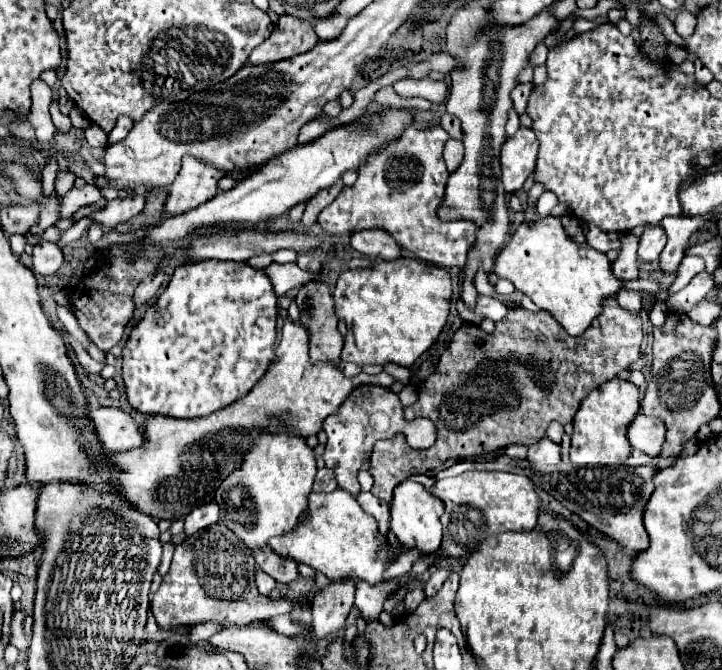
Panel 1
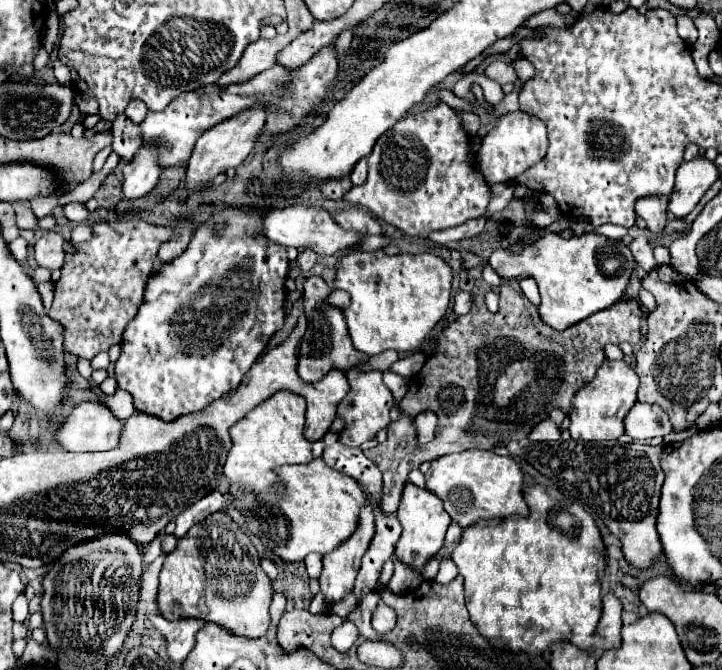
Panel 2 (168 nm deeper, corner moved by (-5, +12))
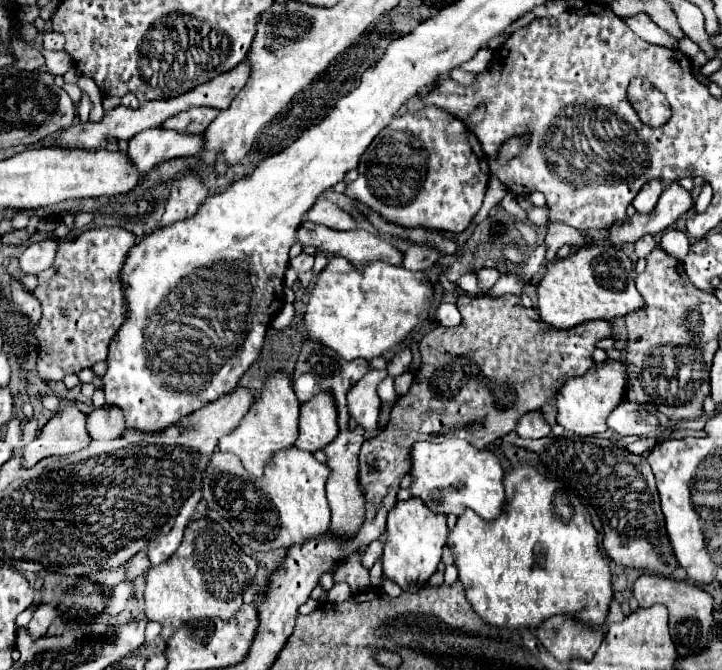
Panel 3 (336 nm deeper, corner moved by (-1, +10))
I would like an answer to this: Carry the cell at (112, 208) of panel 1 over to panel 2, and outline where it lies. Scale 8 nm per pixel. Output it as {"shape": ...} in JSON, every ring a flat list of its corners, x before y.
{"shape":[[142,146,140,152,134,156,132,162,124,166,124,184,122,194,124,198,136,200,146,196,158,182,160,168,156,164,156,150,150,146]]}

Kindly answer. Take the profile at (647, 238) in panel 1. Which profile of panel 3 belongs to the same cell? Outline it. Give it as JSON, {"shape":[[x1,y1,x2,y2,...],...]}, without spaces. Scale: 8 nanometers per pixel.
{"shape":[[658,180,646,182,646,184,642,186,642,190,640,190,640,194,634,198,632,206,634,206,638,212,642,212,642,214,652,212,654,206,656,206,656,202,658,202,658,198,660,198,660,194,662,194,662,190,664,190,664,184,662,184,662,182,658,182]]}

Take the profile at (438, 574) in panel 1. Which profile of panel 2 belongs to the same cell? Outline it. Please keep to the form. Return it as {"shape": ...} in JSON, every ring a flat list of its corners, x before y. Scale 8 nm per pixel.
{"shape":[[442,558,442,560,440,560,440,570,438,570,436,582,438,582,438,584,448,584,456,574,458,574,458,568,456,568,456,564,452,562,452,558]]}

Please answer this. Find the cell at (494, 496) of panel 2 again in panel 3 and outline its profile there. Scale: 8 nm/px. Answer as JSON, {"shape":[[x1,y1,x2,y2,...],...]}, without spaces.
{"shape":[[448,438,444,442,422,440,414,442,414,446,410,448,410,462,412,484,408,486,408,490,414,498,420,498,424,506,428,506,428,510,436,514,460,516,466,508,470,508,484,520,500,516,504,502,504,470,490,450,476,450,460,438]]}

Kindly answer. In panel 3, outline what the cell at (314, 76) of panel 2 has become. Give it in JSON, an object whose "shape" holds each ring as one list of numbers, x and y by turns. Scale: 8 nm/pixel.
{"shape":[[190,108,168,118,162,124,162,128,176,130,180,134,202,134,208,128,208,124,216,118,216,114,218,110,212,108]]}

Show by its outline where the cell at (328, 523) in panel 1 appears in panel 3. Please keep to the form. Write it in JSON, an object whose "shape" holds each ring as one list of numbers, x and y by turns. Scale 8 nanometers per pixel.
{"shape":[[288,448,274,452,272,460,264,466,262,480,256,484,256,478,246,476,244,466,240,466,234,454,214,450,204,470,202,496,210,510,232,524,242,544,252,550,288,548,294,542,304,542,326,532,330,524,330,508,324,490,328,474,328,466,320,464,310,452]]}

